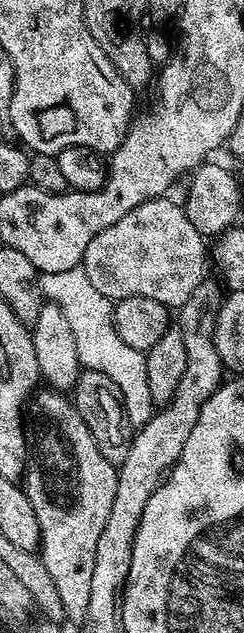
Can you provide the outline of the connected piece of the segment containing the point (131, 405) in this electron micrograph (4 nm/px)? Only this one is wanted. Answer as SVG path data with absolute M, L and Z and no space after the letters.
M82 266L73 270L61 270L60 272L45 272L39 277L39 285L43 287L43 295L50 303L59 304L61 310L65 310L65 318L69 321L69 327L73 329L73 338L77 341L77 358L83 368L96 368L101 370L113 382L113 386L119 391L119 399L123 402L123 409L127 411L127 420L132 429L138 430L143 427L149 418L155 415L157 405L153 398L149 398L149 378L145 375L146 355L126 342L121 342L121 334L117 334L117 326L113 322L115 305L109 297L101 294L89 282L89 277Z

